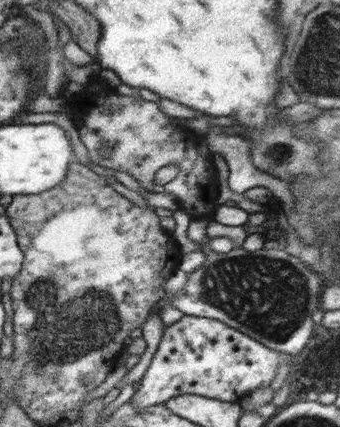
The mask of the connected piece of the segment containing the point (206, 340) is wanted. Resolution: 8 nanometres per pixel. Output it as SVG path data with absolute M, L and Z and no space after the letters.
M182 315L174 324L163 330L161 341L148 369L139 380L140 387L131 396L131 402L139 408L148 408L165 403L170 397L181 394L197 394L222 402L234 403L244 398L251 390L270 385L281 362L288 364L294 375L294 355L266 348L247 334L211 318Z

